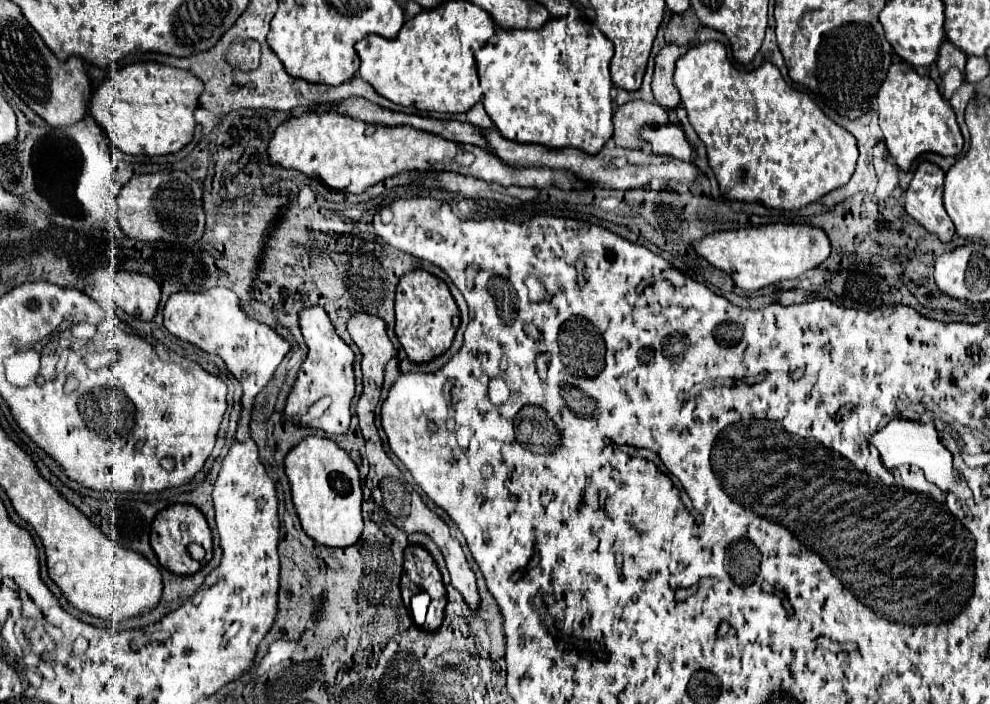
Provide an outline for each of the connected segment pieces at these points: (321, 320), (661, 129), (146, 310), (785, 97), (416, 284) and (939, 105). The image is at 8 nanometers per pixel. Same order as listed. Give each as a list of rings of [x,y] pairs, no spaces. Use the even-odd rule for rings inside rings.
[[[321,307],[303,309],[299,313],[299,329],[305,337],[305,343],[309,347],[307,359],[303,361],[299,375],[295,379],[295,385],[287,397],[285,403],[285,415],[287,417],[303,417],[307,409],[313,405],[313,401],[307,399],[323,399],[325,395],[331,397],[331,407],[321,417],[321,429],[325,433],[337,433],[343,435],[349,429],[351,419],[351,399],[355,393],[355,375],[353,375],[353,351],[339,339],[335,333],[335,327],[331,325],[327,313]]]
[[[657,125],[657,129],[641,129],[641,137],[649,141],[651,153],[669,155],[681,161],[691,159],[691,147],[685,139],[685,131],[679,125]]]
[[[121,271],[115,275],[117,295],[115,303],[127,313],[137,315],[141,321],[151,321],[157,313],[161,299],[161,287],[147,275]]]
[[[707,41],[691,47],[675,65],[675,87],[681,93],[681,103],[687,117],[707,147],[709,165],[717,177],[725,197],[763,203],[773,209],[803,209],[837,187],[843,187],[859,157],[855,137],[833,123],[807,93],[793,91],[773,63],[763,63],[759,69],[739,73],[727,59],[727,49],[719,41]]]
[[[411,271],[399,279],[395,295],[395,335],[413,363],[427,363],[443,355],[459,327],[459,309],[443,279],[427,271]]]
[[[905,61],[891,65],[877,95],[877,115],[887,151],[903,171],[907,171],[913,159],[925,151],[947,157],[959,155],[963,149],[963,135],[949,101],[941,97],[937,83],[931,77],[919,75],[917,69]]]

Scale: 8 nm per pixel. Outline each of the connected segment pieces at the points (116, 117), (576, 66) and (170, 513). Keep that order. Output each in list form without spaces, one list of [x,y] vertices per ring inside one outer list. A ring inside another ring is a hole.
[[[133,63],[125,69],[117,71],[113,77],[103,81],[89,97],[87,111],[89,115],[101,125],[111,141],[123,151],[123,153],[143,153],[143,155],[169,155],[185,147],[193,139],[195,129],[195,117],[193,111],[197,109],[197,99],[203,91],[203,81],[195,77],[191,71],[183,71],[177,67],[161,65],[161,63]]]
[[[585,15],[549,19],[541,29],[497,29],[487,43],[485,55],[477,59],[479,81],[485,87],[485,111],[499,133],[509,141],[517,141],[521,145],[545,145],[551,149],[575,147],[585,149],[585,153],[599,153],[603,143],[613,135],[613,83],[609,77],[611,57],[613,43]]]
[[[177,503],[177,505],[171,505],[171,507],[163,509],[161,513],[157,513],[157,517],[151,523],[151,547],[153,547],[161,567],[165,567],[167,571],[171,571],[175,575],[191,575],[191,573],[199,571],[203,567],[205,559],[203,561],[193,561],[187,553],[189,543],[199,543],[207,553],[205,559],[211,557],[211,553],[213,553],[211,531],[207,527],[207,521],[205,521],[203,513],[197,507]]]

